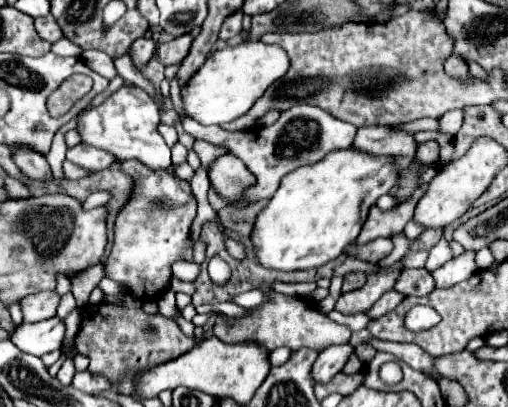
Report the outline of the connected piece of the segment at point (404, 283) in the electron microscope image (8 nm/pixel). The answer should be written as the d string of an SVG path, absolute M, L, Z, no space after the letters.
M402 269L394 289L398 293L402 293L404 297L408 297L408 295L422 297L422 295L432 293L436 289L436 283L426 269Z

